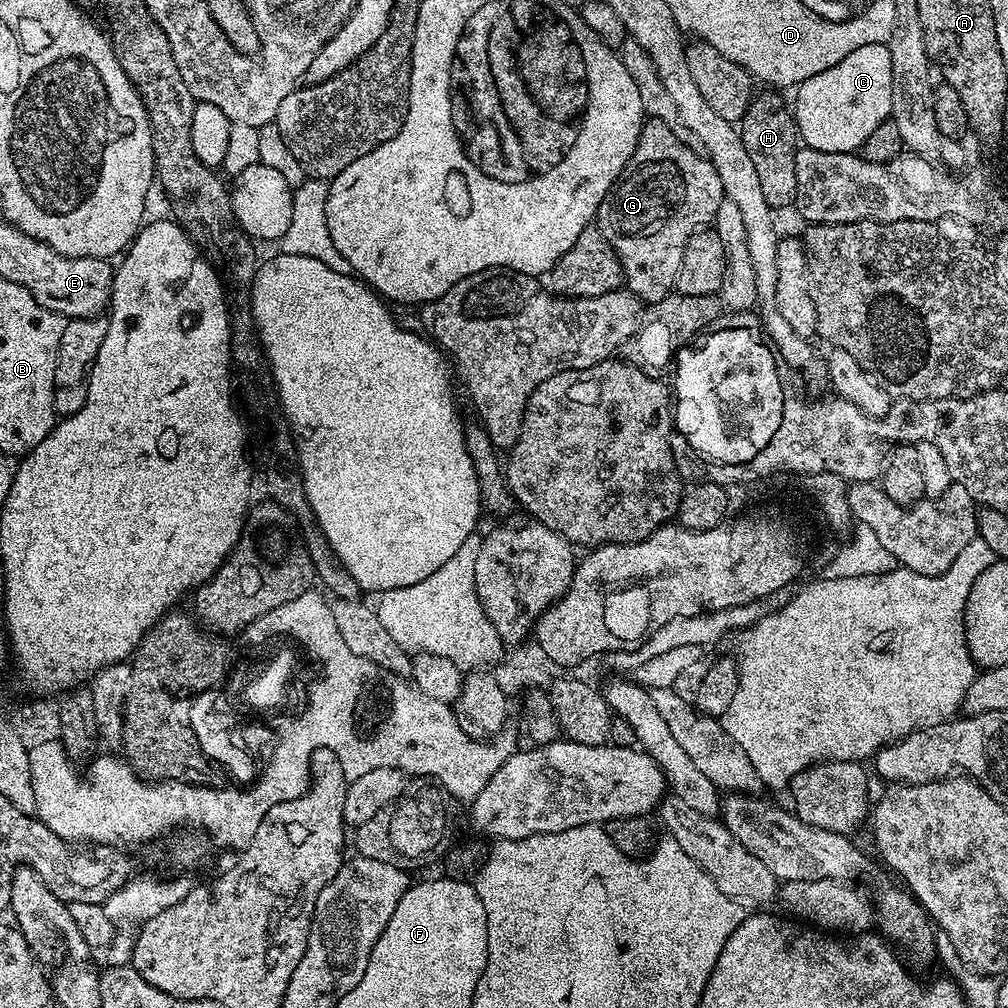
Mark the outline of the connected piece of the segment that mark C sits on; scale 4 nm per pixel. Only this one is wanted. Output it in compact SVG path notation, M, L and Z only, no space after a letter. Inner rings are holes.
M887 43L860 46L838 66L806 78L795 89L794 115L798 136L807 147L827 152L856 152L866 138L892 115L892 75Z

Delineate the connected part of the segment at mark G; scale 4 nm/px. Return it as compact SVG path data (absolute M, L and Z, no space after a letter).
M645 119L638 146L622 174L616 179L615 186L600 203L598 213L598 226L606 242L610 242L620 259L627 291L648 304L656 304L662 298L673 295L686 242L690 242L695 232L713 223L715 215L718 214L718 206L726 199L718 170L714 170L707 156L695 147L687 148L676 137L676 130L664 120Z

